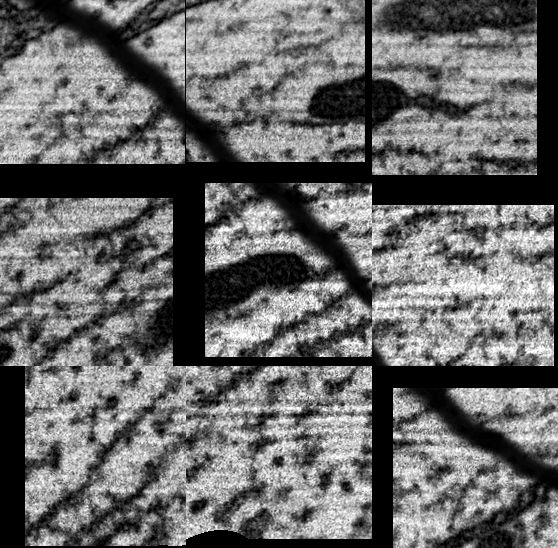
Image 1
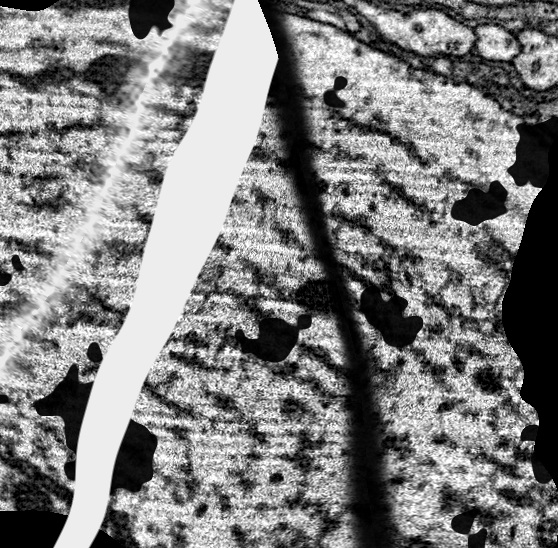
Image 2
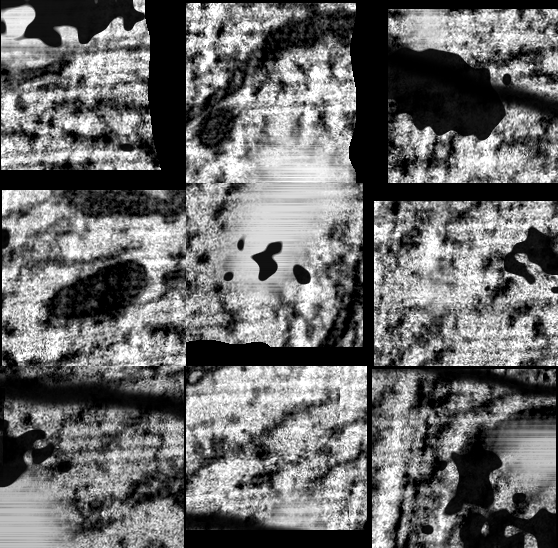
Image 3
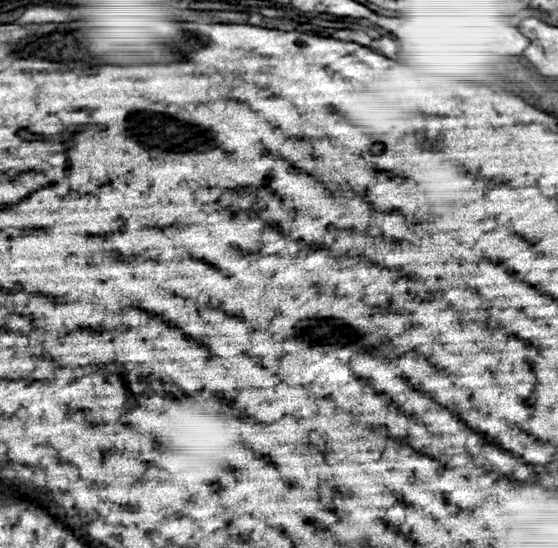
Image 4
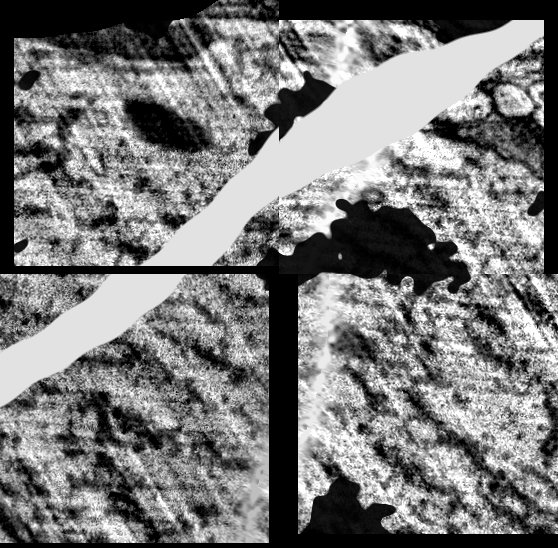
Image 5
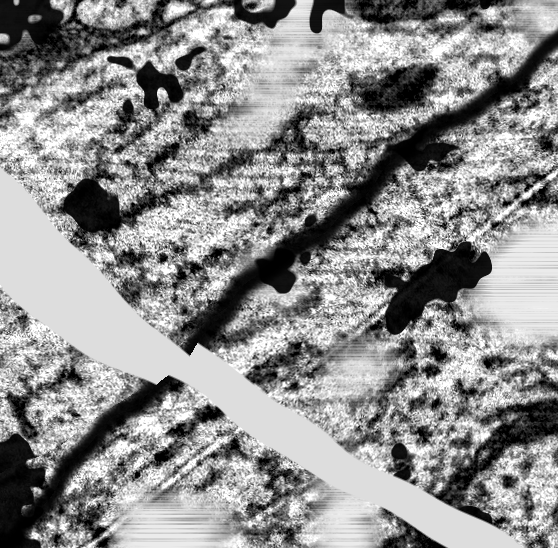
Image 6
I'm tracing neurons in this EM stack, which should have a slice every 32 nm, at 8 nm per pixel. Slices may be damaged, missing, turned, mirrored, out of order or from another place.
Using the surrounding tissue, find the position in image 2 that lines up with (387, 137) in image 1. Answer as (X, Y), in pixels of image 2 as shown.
(104, 112)

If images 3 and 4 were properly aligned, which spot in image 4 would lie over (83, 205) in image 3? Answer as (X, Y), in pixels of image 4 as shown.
(179, 53)

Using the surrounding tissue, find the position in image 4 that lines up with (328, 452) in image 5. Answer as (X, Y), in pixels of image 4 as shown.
(323, 439)

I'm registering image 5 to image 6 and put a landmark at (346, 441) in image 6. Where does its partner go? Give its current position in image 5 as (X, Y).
(156, 520)

